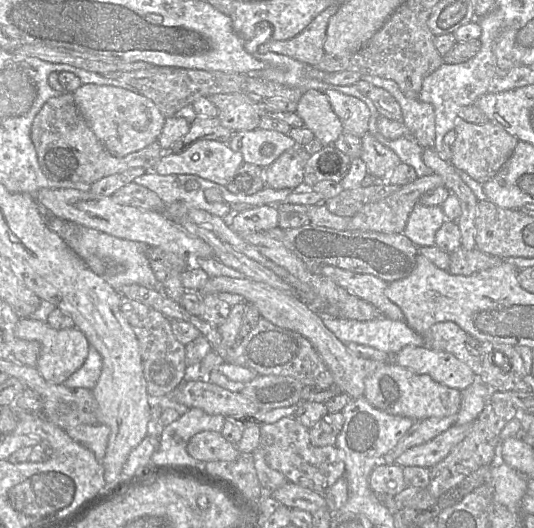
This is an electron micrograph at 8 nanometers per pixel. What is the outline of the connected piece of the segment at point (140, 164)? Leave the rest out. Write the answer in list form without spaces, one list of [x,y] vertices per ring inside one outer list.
[[[64,93],[49,99],[35,116],[31,126],[34,144],[42,172],[52,181],[70,181],[92,184],[99,179],[133,168],[155,172],[164,155],[158,141],[124,157],[112,155],[96,137],[77,108],[73,93]]]

